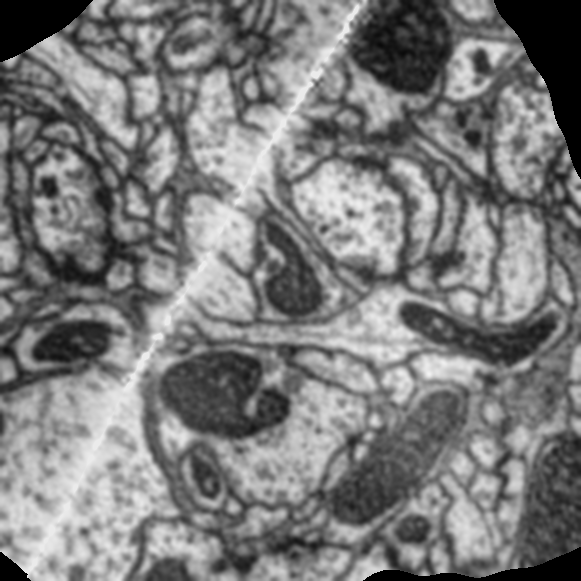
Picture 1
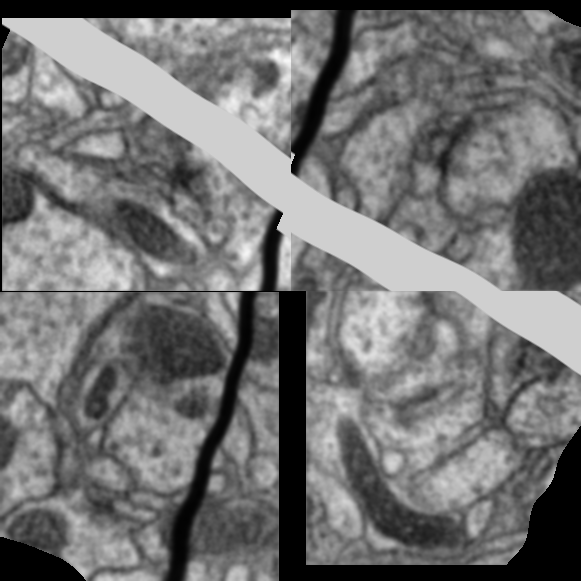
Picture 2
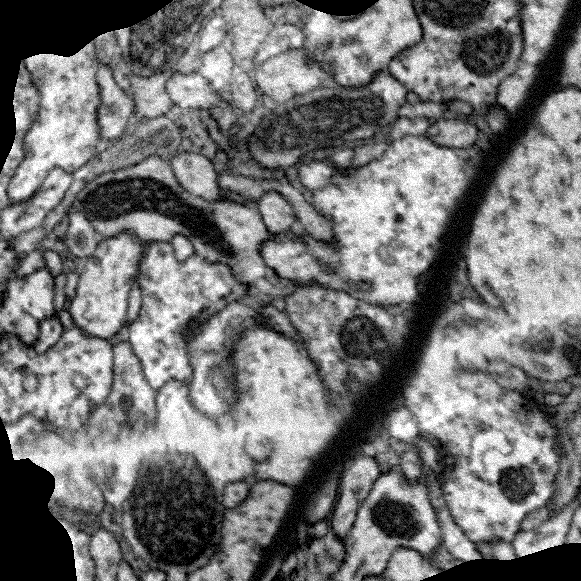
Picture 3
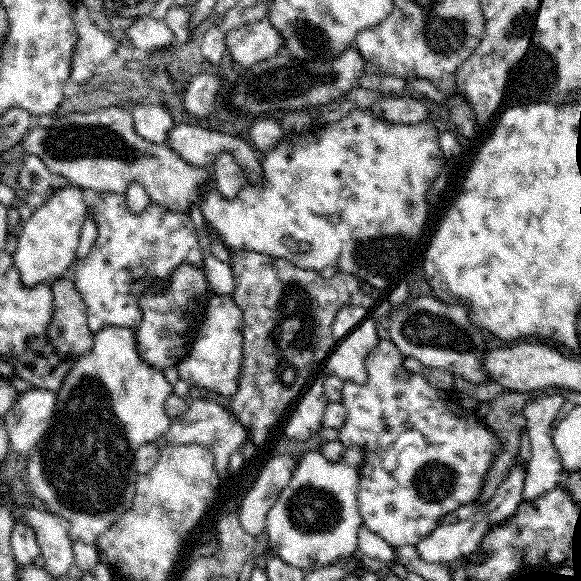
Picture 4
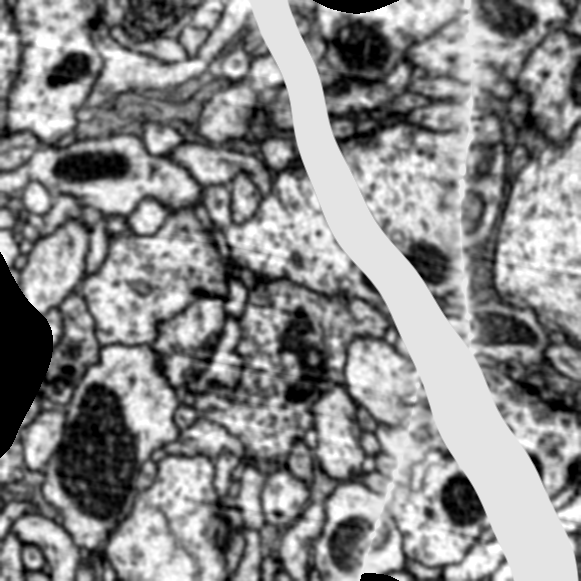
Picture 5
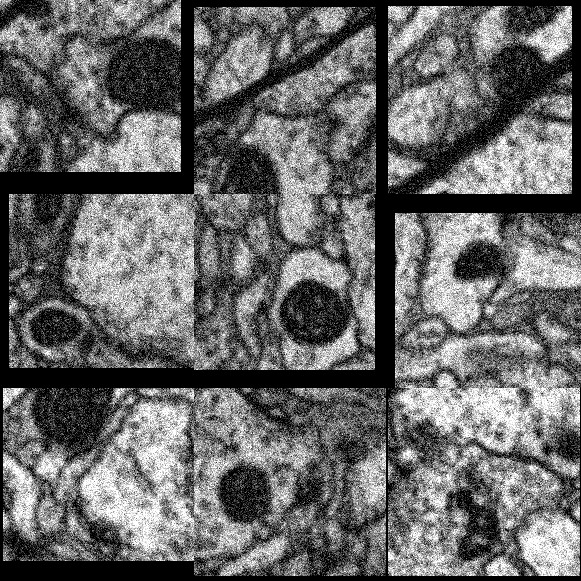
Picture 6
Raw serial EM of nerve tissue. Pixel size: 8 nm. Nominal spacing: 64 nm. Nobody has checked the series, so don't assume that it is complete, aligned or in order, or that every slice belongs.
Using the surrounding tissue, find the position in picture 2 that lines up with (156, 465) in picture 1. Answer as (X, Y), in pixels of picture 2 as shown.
(70, 353)

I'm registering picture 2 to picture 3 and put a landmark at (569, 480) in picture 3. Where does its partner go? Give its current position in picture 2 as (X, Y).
(206, 57)

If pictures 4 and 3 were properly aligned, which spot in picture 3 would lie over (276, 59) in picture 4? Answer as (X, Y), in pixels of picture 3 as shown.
(310, 96)

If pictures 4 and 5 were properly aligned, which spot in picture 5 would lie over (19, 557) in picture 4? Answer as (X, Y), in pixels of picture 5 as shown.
(28, 569)

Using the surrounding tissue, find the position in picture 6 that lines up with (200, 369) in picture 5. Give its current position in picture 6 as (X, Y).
(359, 146)

